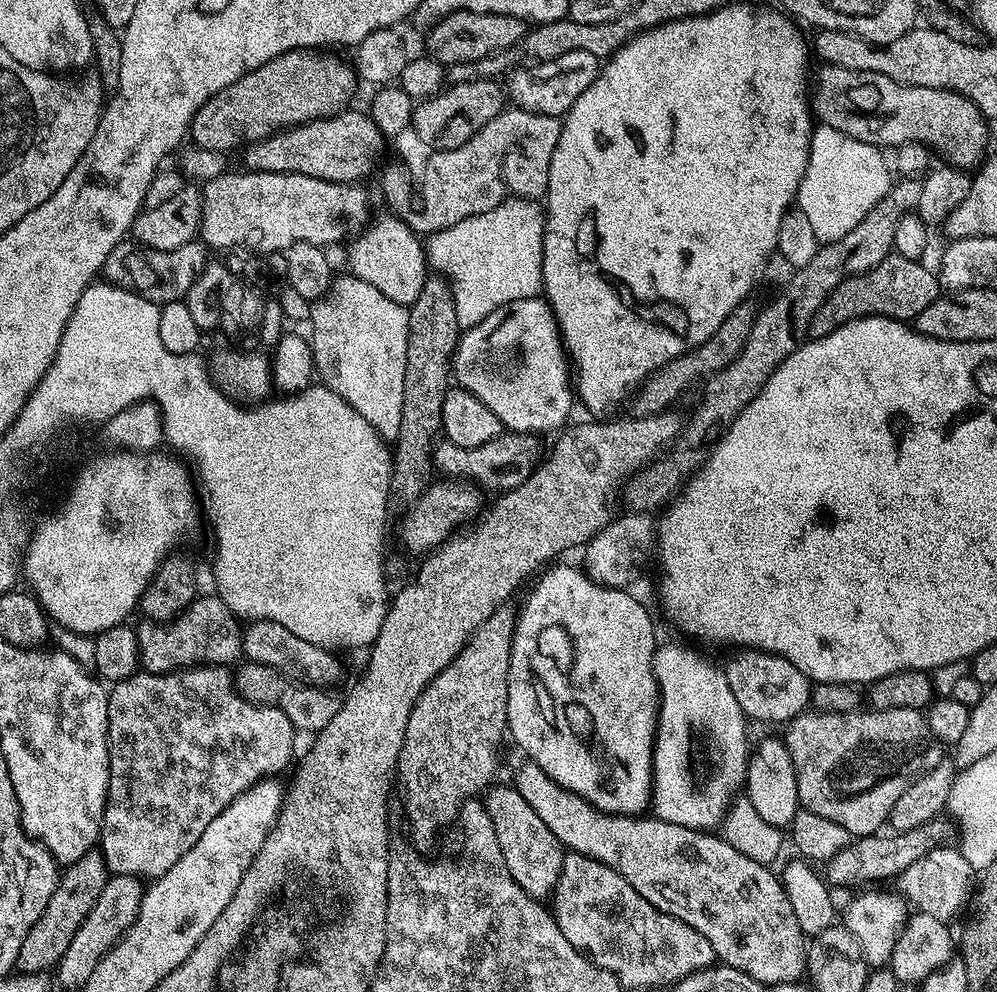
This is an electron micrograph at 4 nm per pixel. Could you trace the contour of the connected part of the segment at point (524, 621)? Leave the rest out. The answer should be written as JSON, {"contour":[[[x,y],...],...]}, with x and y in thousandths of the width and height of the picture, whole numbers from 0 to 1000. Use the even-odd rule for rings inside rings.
{"contour":[[[562,569],[551,572],[542,584],[539,584],[533,591],[534,598],[530,601],[530,606],[521,614],[518,622],[518,637],[515,639],[514,658],[512,659],[512,671],[510,672],[510,693],[514,695],[510,699],[510,718],[511,723],[509,737],[512,742],[518,745],[518,750],[527,758],[529,765],[538,769],[547,777],[548,781],[556,782],[562,789],[569,790],[572,794],[577,794],[580,798],[586,800],[588,808],[592,809],[600,818],[614,820],[616,822],[641,824],[643,820],[651,814],[654,804],[654,756],[658,744],[658,727],[660,725],[660,711],[662,709],[662,696],[658,693],[658,681],[654,678],[654,663],[658,659],[660,646],[658,646],[658,637],[654,634],[654,625],[650,622],[650,617],[633,601],[633,596],[623,595],[621,593],[606,593],[603,589],[598,589],[590,581],[586,580],[581,572],[569,573]],[[554,688],[562,688],[562,692],[554,692]],[[554,700],[560,704],[560,742],[554,742]],[[580,742],[586,746],[586,742],[602,742],[602,758],[610,766],[612,780],[594,780],[594,776],[582,776],[582,756],[580,756]],[[622,786],[630,786],[626,794],[622,794]]]}

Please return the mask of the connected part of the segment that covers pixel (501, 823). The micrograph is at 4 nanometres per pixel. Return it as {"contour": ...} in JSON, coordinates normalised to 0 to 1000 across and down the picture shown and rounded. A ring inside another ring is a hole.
{"contour":[[[517,792],[497,793],[488,795],[483,809],[495,833],[495,841],[502,854],[502,867],[529,903],[539,909],[545,908],[545,903],[546,906],[553,904],[562,880],[566,877],[567,856],[551,834],[540,825],[540,821],[536,821],[528,805],[520,800]]]}

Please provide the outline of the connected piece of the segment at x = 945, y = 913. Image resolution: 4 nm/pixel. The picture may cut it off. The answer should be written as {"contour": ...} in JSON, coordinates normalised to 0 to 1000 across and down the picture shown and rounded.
{"contour":[[[951,851],[940,853],[927,865],[917,869],[901,885],[902,900],[920,918],[933,921],[947,930],[954,926],[972,910],[979,893],[979,878],[967,865],[965,858]]]}

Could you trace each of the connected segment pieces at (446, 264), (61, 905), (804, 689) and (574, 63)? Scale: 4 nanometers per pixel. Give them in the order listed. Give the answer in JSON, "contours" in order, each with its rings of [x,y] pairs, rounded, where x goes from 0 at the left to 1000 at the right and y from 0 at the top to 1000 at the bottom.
{"contours":[[[[515,200],[505,202],[495,212],[487,212],[487,216],[468,218],[463,224],[434,234],[427,242],[428,265],[448,283],[451,291],[451,303],[455,306],[455,322],[462,327],[462,332],[474,331],[481,327],[495,313],[517,302],[533,302],[544,294],[546,277],[546,232],[548,218],[537,201]]],[[[89,857],[82,865],[67,872],[54,901],[50,901],[50,909],[46,909],[44,920],[38,925],[38,929],[34,929],[34,933],[30,933],[26,946],[22,946],[22,958],[18,958],[15,979],[20,982],[47,981],[55,977],[62,962],[66,962],[66,954],[70,954],[70,946],[74,946],[78,933],[82,933],[94,909],[98,909],[98,901],[102,901],[109,886],[110,880],[104,871],[104,862],[98,857]]],[[[742,655],[739,658],[739,661],[730,670],[725,670],[724,676],[740,712],[751,727],[763,726],[766,730],[783,729],[782,731],[785,731],[787,728],[795,726],[797,722],[803,721],[813,711],[810,709],[814,706],[815,691],[810,682],[804,679],[804,675],[800,675],[788,663],[778,660],[776,657],[761,655]]],[[[573,51],[561,58],[535,64],[534,69],[518,67],[509,74],[508,93],[513,104],[529,113],[539,113],[549,117],[563,118],[574,109],[581,99],[596,83],[604,68],[602,58],[587,51]]]]}

